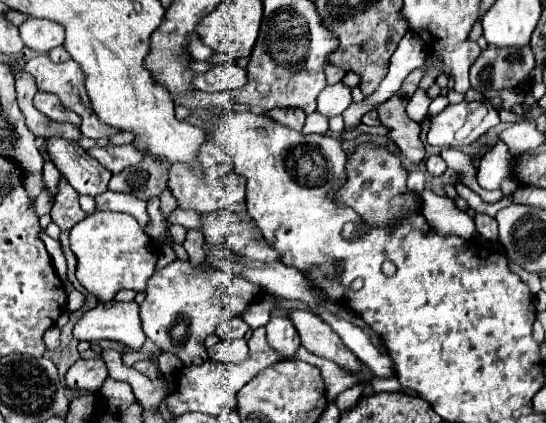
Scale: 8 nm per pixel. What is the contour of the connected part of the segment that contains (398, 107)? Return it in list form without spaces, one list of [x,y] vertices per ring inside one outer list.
[[[414,70],[406,76],[402,88],[392,98],[376,106],[380,124],[388,128],[388,140],[394,142],[400,148],[402,156],[414,166],[418,166],[424,160],[424,144],[420,142],[420,124],[406,114],[406,106],[412,94],[416,92],[420,78],[422,72]]]

